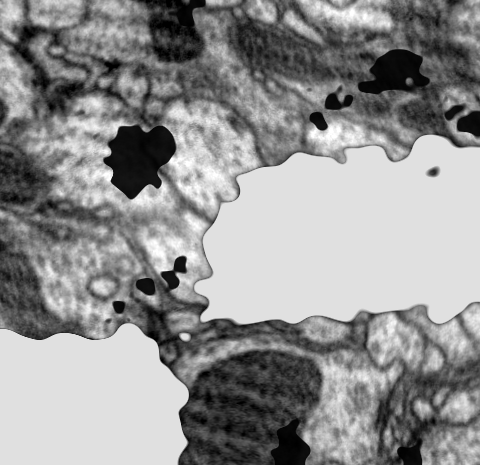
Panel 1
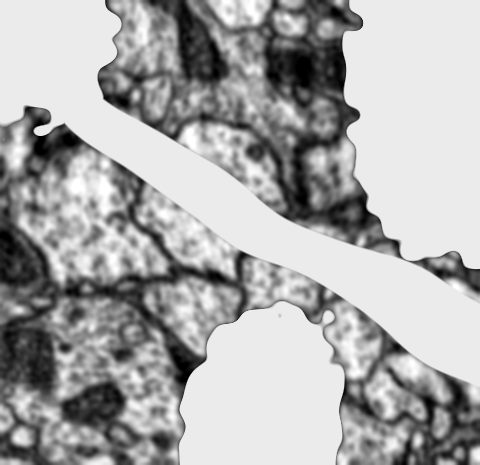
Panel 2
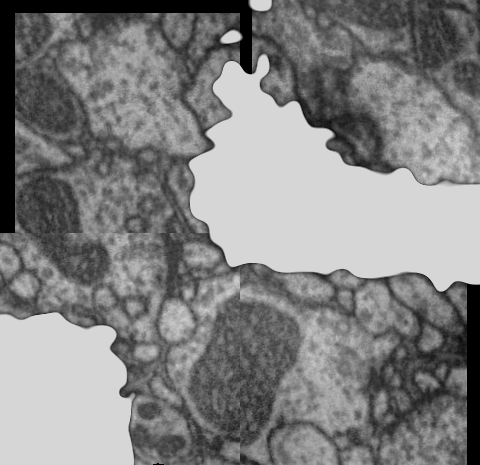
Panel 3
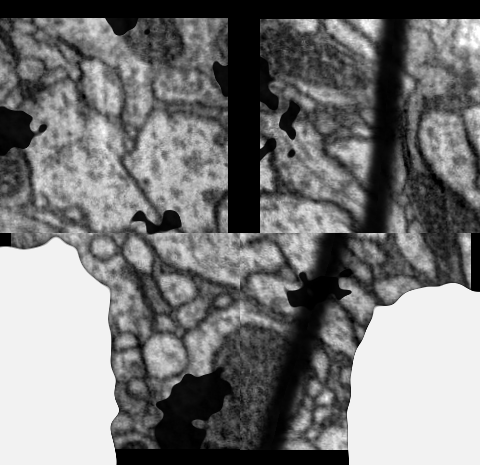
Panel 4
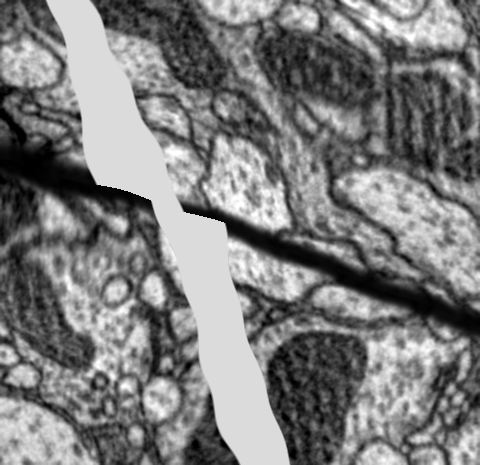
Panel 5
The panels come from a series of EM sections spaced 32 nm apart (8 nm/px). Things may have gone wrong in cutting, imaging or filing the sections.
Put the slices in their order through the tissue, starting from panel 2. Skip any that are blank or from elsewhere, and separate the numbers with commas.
2, 3, 1, 5, 4

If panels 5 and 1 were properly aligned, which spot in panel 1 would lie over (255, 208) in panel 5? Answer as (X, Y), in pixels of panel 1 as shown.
(219, 158)

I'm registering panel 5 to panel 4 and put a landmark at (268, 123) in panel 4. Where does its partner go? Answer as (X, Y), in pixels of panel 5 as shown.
(283, 156)

